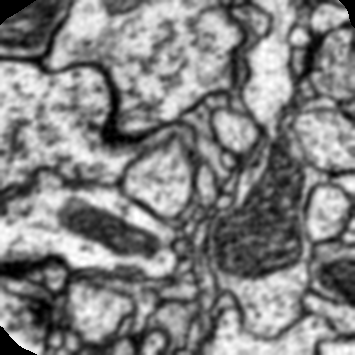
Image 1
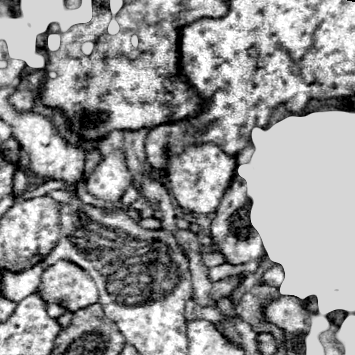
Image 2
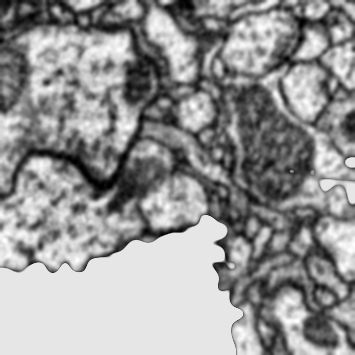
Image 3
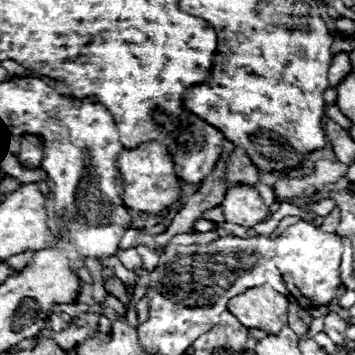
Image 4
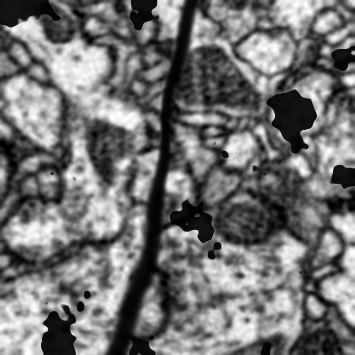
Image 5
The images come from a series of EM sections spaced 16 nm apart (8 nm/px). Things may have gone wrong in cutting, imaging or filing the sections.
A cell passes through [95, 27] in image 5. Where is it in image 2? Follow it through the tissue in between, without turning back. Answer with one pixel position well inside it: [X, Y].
[268, 345]

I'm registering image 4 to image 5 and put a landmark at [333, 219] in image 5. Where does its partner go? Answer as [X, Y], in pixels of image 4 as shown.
[351, 175]

